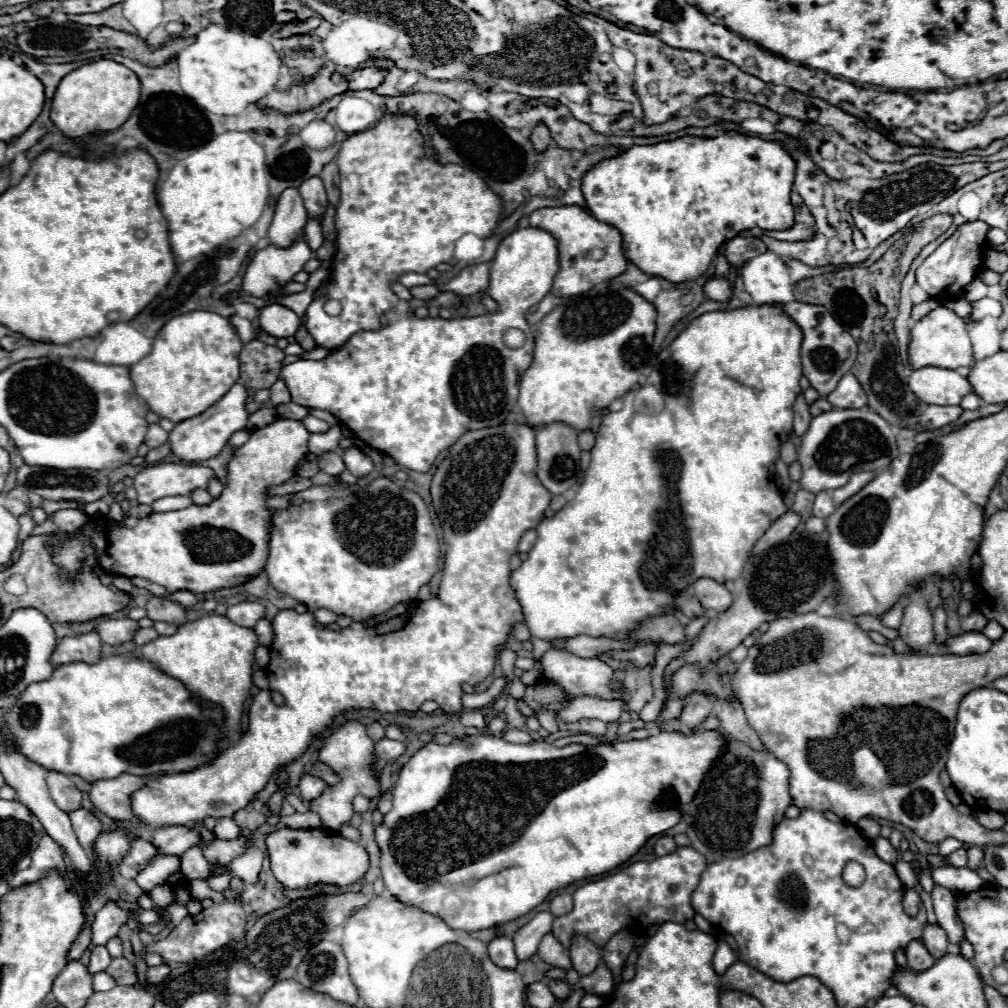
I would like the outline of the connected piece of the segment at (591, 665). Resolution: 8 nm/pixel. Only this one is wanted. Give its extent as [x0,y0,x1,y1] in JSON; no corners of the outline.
[540,649,618,699]

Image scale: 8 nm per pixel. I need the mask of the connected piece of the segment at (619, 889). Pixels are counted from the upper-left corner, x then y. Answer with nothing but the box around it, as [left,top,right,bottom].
[552,847,706,947]

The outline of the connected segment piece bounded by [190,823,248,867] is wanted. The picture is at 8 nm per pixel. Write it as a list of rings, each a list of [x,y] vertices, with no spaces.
[[[194,823],[194,825],[190,825],[190,829],[196,829],[196,833],[200,833],[202,855],[212,865],[228,867],[232,863],[232,859],[240,857],[248,849],[248,841],[242,835],[236,837],[236,839],[232,839],[232,841],[224,841],[224,839],[218,839],[214,835],[214,831],[210,831],[208,827],[204,827],[202,823]]]

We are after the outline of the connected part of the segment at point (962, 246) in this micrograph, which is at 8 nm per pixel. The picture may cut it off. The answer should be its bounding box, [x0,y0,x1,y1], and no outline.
[916,221,988,297]

